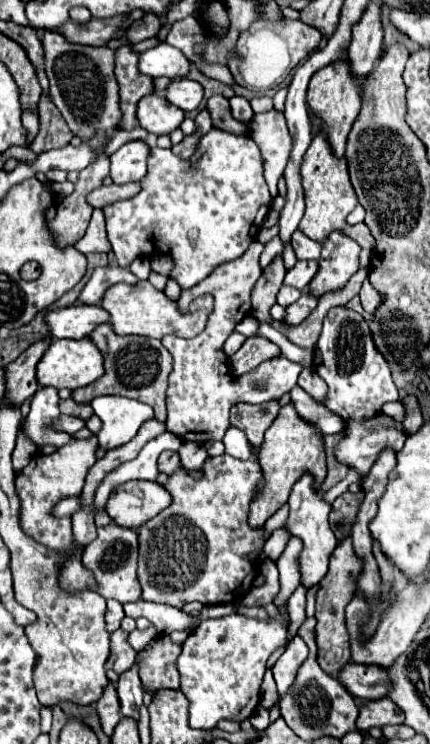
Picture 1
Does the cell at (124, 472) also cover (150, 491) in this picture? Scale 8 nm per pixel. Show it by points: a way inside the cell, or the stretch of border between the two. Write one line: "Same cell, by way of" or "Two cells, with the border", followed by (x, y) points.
Two cells, with the border (105, 510), (110, 494), (113, 494), (113, 491), (117, 489), (118, 486), (121, 486), (126, 482), (134, 480), (155, 481)

